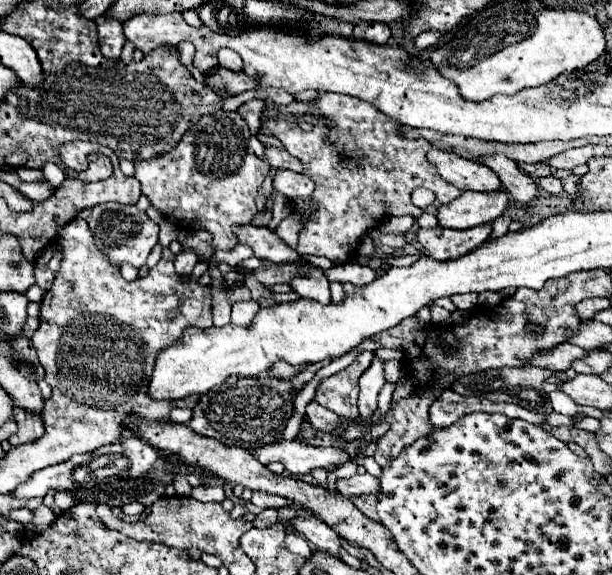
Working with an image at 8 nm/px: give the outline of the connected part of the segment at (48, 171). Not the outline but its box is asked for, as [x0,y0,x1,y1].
[42,163,66,189]

